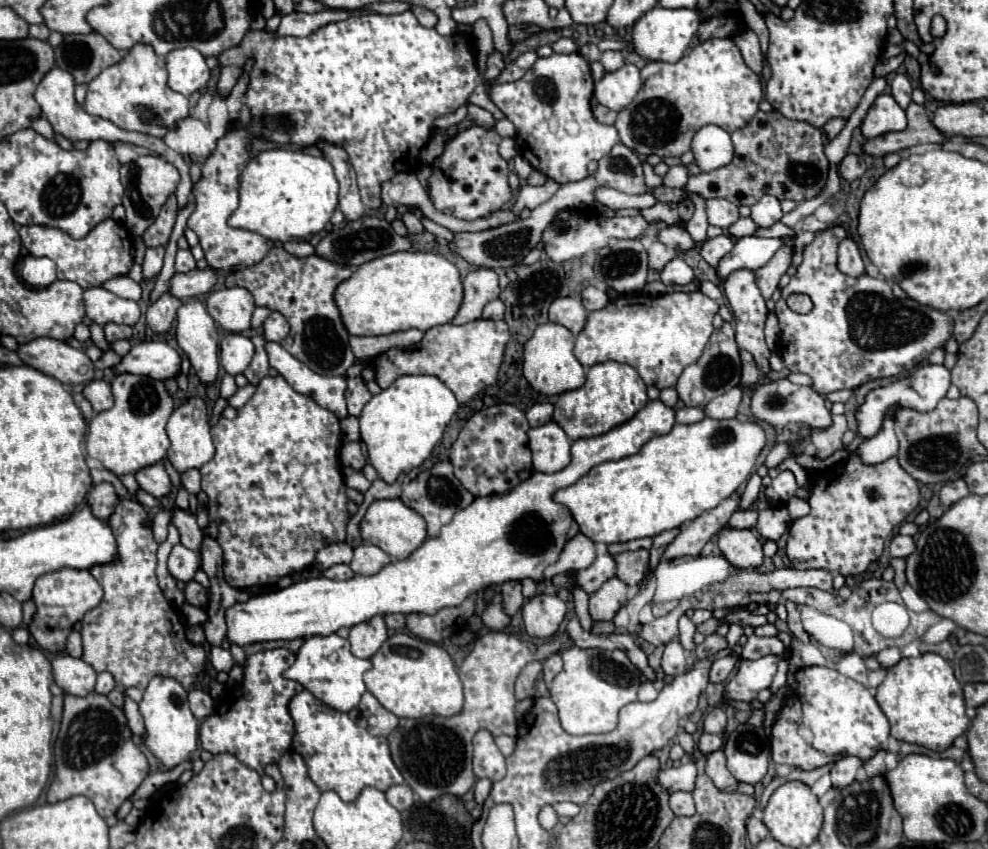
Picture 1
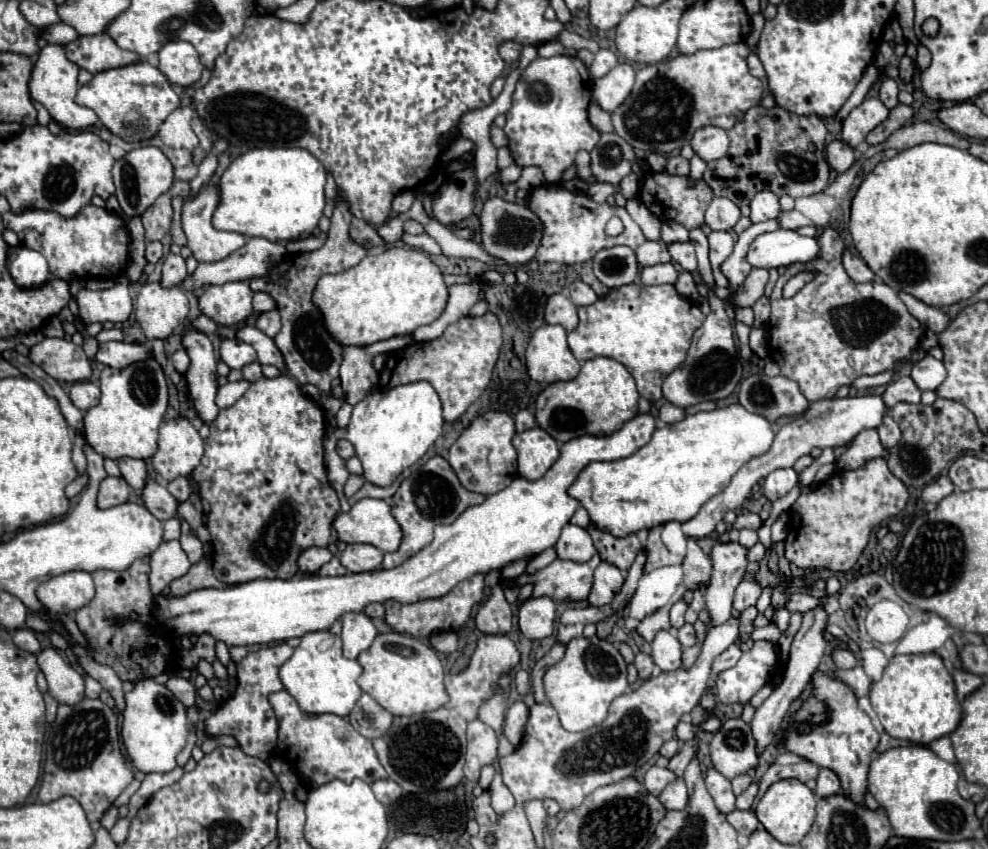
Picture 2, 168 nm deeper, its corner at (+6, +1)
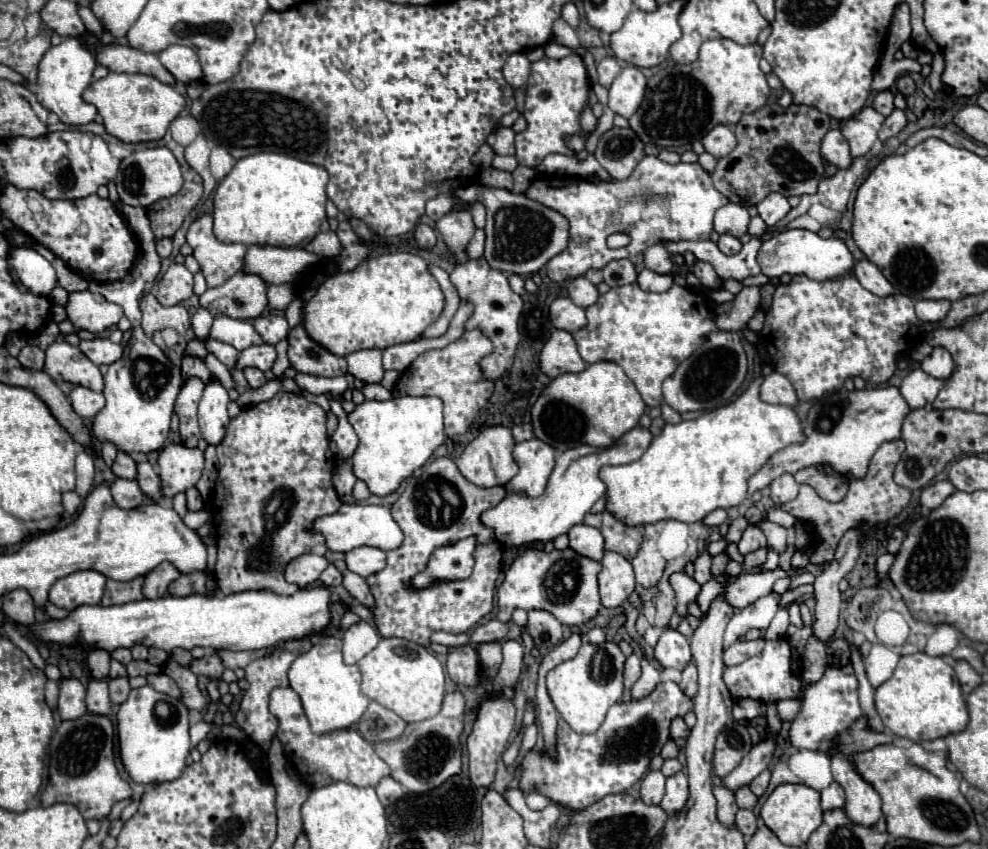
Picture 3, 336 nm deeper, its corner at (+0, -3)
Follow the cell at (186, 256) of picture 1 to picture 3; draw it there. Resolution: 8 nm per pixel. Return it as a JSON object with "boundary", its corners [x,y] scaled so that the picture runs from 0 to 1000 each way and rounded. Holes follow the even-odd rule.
{"boundary":[[[173,311],[159,342],[159,356],[167,360],[183,358],[195,346],[195,323],[185,311]]]}

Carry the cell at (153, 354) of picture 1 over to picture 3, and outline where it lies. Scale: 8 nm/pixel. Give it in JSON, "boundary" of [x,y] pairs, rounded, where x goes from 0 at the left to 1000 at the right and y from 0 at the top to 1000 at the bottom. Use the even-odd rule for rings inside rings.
{"boundary":[[[94,398],[94,400],[82,400],[80,412],[98,431],[102,429],[114,429],[124,419],[122,405],[114,405],[108,398]]]}

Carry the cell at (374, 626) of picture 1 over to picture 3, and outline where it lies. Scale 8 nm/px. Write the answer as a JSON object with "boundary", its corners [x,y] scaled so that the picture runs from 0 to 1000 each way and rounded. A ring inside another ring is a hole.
{"boundary":[[[361,733],[353,737],[347,747],[347,780],[361,782],[369,770],[373,770],[384,759],[382,742],[371,733]]]}

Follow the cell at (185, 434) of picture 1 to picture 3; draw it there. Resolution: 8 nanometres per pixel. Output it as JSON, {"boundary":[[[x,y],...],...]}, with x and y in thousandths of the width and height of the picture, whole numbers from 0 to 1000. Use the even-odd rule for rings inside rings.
{"boundary":[[[183,523],[167,525],[159,542],[165,584],[175,587],[177,582],[195,575],[203,563],[205,549],[207,542],[201,528],[187,528]]]}

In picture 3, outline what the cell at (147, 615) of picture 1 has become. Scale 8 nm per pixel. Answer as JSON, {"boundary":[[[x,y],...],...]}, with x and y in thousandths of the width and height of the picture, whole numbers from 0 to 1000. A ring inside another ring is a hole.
{"boundary":[[[137,681],[131,686],[118,686],[118,683],[108,683],[106,690],[106,702],[104,702],[104,714],[114,714],[114,711],[127,711],[135,707],[145,707],[143,700],[145,681]]]}

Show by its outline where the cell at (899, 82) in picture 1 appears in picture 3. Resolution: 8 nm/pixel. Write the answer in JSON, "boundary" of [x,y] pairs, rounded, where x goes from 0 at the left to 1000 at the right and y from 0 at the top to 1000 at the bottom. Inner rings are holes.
{"boundary":[[[894,106],[894,108],[888,108],[886,115],[884,115],[884,127],[894,134],[894,137],[900,137],[904,132],[904,111],[900,106]]]}

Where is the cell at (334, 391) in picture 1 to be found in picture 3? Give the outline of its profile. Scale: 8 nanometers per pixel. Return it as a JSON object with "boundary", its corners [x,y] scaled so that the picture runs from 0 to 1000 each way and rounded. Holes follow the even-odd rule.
{"boundary":[[[220,372],[214,384],[212,396],[222,403],[234,405],[242,415],[256,405],[266,405],[264,396],[258,391],[258,386],[250,377],[238,377],[232,372]]]}

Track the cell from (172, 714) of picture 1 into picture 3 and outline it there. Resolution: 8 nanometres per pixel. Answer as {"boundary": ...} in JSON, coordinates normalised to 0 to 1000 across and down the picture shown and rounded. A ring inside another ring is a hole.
{"boundary":[[[153,808],[135,810],[131,822],[120,832],[118,860],[120,860],[120,890],[135,921],[139,923],[171,921],[181,916],[183,909],[187,907],[193,874],[189,832],[181,822],[163,817]]]}

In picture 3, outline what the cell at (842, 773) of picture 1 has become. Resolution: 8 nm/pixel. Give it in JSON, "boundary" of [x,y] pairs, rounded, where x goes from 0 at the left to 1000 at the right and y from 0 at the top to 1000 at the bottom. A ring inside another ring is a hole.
{"boundary":[[[843,921],[835,931],[831,931],[831,952],[833,954],[853,952],[853,947],[855,947],[855,933],[847,921]]]}

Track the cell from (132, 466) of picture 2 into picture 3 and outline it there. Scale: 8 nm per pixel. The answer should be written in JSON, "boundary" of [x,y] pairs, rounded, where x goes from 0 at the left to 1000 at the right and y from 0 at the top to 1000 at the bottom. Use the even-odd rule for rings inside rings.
{"boundary":[[[118,532],[118,539],[116,539],[112,554],[114,554],[116,561],[129,563],[129,565],[137,565],[137,561],[139,561],[137,542],[131,535],[127,535],[127,532]]]}

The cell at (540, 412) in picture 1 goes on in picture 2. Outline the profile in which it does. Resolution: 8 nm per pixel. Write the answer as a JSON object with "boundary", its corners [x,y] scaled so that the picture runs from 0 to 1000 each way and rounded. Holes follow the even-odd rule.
{"boundary":[[[525,483],[523,490],[521,490],[521,502],[523,502],[523,509],[531,509],[535,504],[541,504],[541,490],[535,485],[535,483]]]}

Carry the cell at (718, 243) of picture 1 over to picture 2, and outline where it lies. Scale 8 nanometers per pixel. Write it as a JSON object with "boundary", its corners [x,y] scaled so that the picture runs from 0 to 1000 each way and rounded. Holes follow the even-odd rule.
{"boundary":[[[720,273],[718,276],[718,306],[720,306],[720,316],[722,316],[722,327],[726,337],[736,337],[734,325],[728,320],[732,306],[736,306],[736,302],[742,297],[744,283],[738,273]]]}

